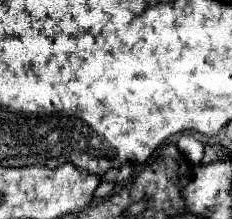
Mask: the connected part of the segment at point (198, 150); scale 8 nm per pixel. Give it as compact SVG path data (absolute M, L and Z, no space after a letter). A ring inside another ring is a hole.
M184 134L180 140L178 140L178 148L186 154L186 158L190 160L190 162L194 162L194 164L198 164L200 160L202 160L202 156L204 156L204 146L202 146L202 142L198 142L196 138L192 138L192 136L188 136L188 134Z

